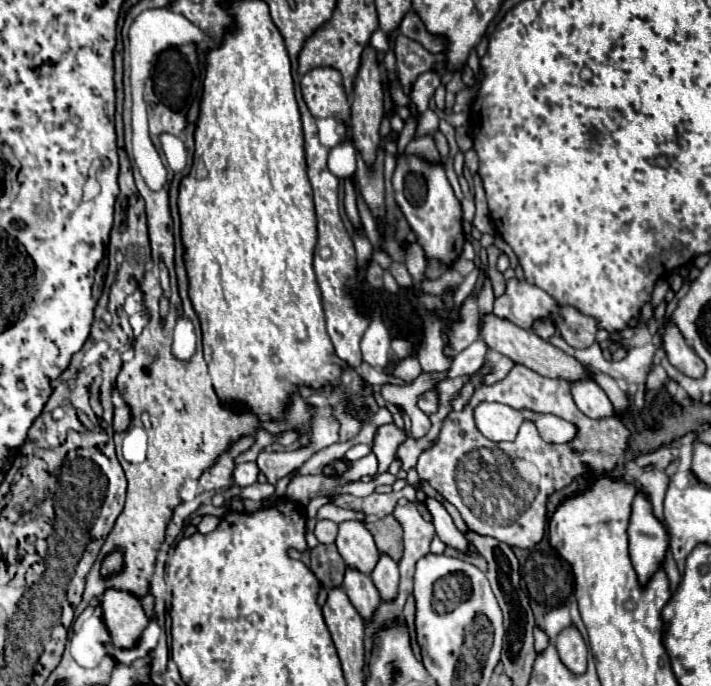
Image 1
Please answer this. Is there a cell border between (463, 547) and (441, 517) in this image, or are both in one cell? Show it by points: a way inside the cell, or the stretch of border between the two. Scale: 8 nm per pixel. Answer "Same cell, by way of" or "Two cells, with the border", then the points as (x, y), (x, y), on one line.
Same cell, by way of (449, 532)

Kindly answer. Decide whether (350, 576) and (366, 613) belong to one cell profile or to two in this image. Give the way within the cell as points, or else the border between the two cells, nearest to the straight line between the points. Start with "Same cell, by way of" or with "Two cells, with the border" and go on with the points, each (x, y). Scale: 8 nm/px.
Same cell, by way of (358, 595)

